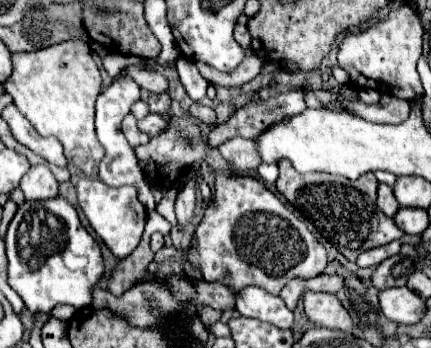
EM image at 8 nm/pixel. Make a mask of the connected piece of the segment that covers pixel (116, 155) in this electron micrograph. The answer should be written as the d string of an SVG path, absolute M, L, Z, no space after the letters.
M120 76L118 80L114 80L100 96L98 96L98 102L96 102L96 134L98 134L98 140L104 148L104 158L100 162L100 180L108 186L122 186L122 184L130 184L138 190L138 198L140 202L148 208L148 210L154 210L156 204L154 204L154 196L152 196L152 190L150 186L146 184L144 180L144 174L138 166L138 160L136 160L136 154L132 150L132 146L128 144L128 140L124 138L124 134L120 132L120 122L124 120L124 116L130 112L130 106L140 100L140 88L138 84L130 78L130 76Z

